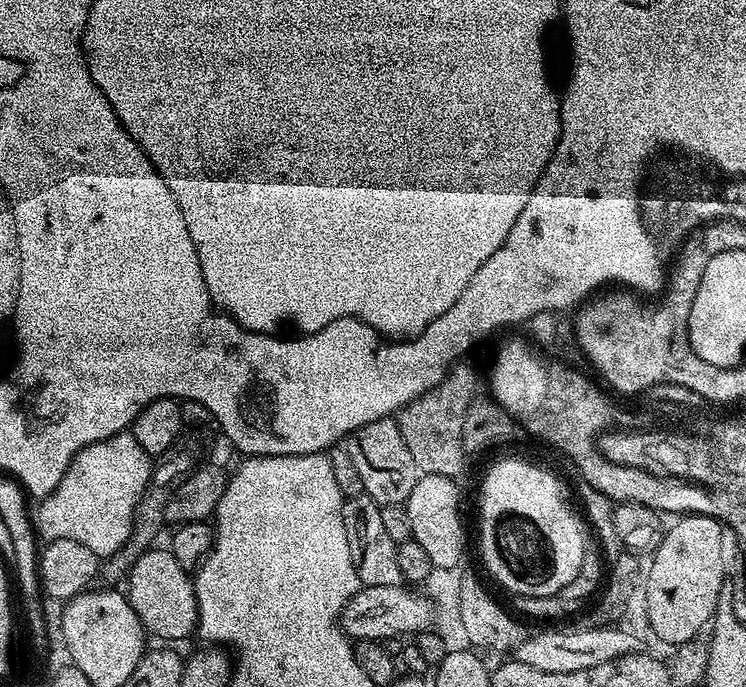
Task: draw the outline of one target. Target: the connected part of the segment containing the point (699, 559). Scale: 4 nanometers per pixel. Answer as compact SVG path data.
M709 516L679 517L667 525L660 545L651 553L652 565L646 568L651 579L648 588L647 601L642 605L643 611L648 611L648 624L652 632L664 644L675 646L687 640L697 639L700 631L707 629L713 623L716 608L722 603L724 592L724 532L725 525Z

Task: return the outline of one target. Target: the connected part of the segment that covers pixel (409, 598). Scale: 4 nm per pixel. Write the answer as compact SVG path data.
M403 583L394 586L361 587L354 598L348 600L344 613L339 618L339 625L353 641L379 640L389 642L395 636L408 636L427 632L436 620L436 608L426 597L412 586Z

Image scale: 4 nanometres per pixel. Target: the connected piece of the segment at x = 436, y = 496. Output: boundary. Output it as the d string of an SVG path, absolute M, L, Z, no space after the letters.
M421 475L416 481L414 490L410 490L406 507L410 516L412 537L423 546L429 556L433 569L452 568L464 556L465 522L456 510L462 504L460 488L457 481L450 476Z

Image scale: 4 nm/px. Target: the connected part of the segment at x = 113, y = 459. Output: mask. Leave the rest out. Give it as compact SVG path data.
M131 431L86 446L70 462L62 482L39 501L40 509L34 512L39 535L45 541L70 538L101 558L114 555L132 537L134 510L152 476L152 465Z

